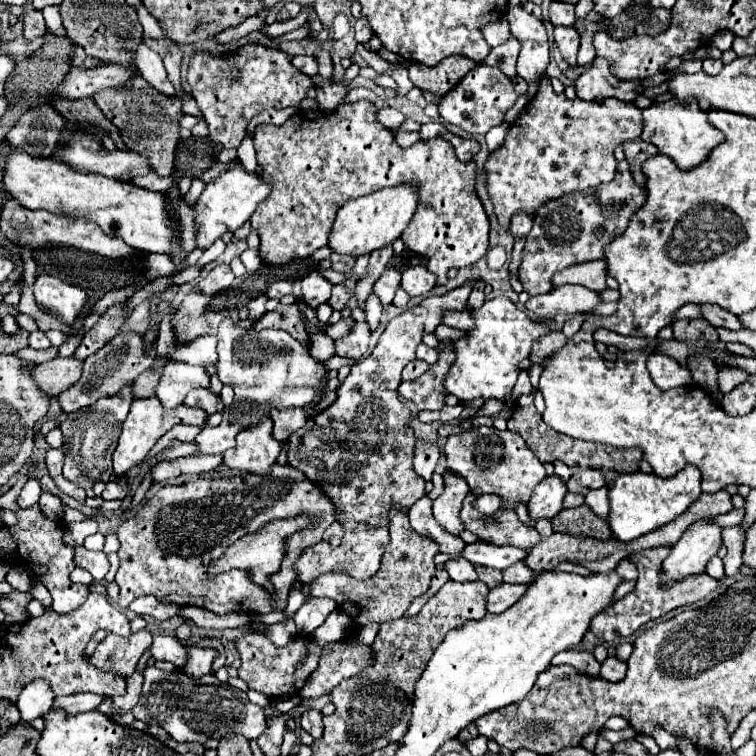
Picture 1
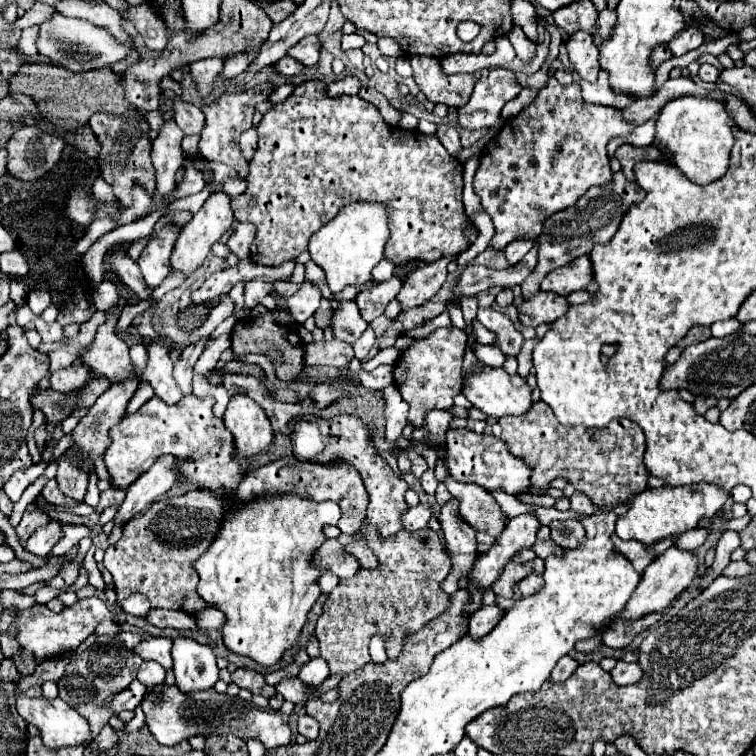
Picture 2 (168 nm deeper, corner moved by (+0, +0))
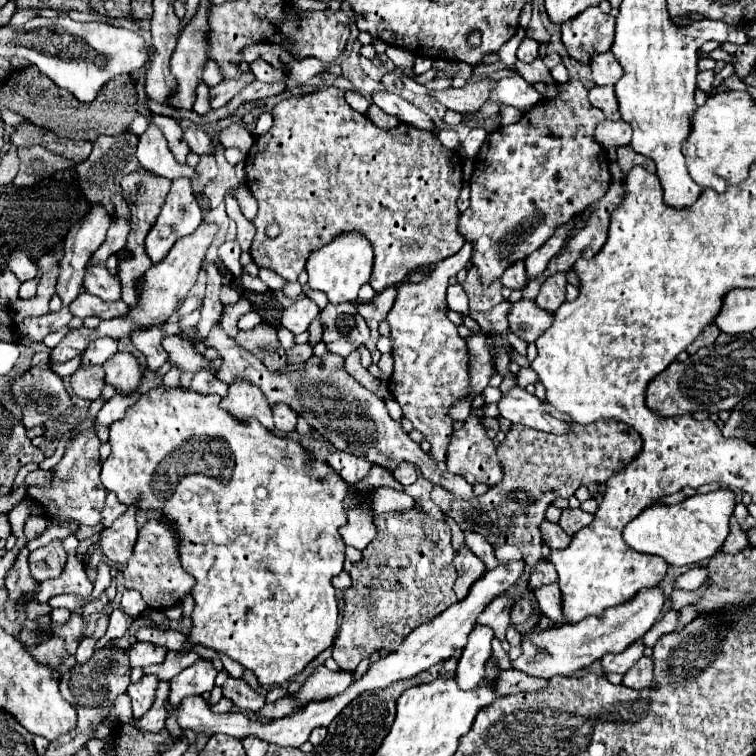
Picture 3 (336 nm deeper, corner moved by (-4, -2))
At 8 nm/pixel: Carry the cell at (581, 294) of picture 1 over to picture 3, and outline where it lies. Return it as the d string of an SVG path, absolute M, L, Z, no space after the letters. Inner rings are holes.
M526 298L514 302L508 314L510 330L526 342L534 342L550 326L552 318L554 318L552 312L542 310L534 300Z

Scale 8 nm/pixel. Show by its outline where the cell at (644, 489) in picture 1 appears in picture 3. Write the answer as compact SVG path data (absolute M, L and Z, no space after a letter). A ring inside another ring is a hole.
M722 488L708 494L690 496L674 506L648 506L624 528L624 542L638 552L662 556L668 564L674 566L700 564L702 560L714 556L724 544L728 536L730 514L736 506L734 496L736 494L732 490Z

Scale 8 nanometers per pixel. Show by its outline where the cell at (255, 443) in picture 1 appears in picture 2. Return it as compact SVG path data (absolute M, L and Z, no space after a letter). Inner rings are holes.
M244 394L232 396L222 420L226 428L234 434L238 456L248 458L254 454L268 452L274 436L270 420L252 398Z

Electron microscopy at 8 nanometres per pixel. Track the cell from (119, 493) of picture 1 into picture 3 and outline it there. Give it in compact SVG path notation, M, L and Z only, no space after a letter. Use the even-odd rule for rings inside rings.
M108 492L108 496L106 496L106 504L104 504L104 508L102 508L102 526L104 528L108 528L108 526L112 526L112 522L120 516L120 514L124 514L126 512L126 504L122 504L122 502L118 502L116 500L116 494L112 494L112 492Z

